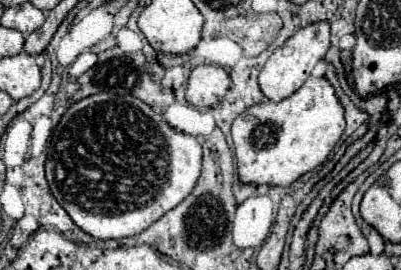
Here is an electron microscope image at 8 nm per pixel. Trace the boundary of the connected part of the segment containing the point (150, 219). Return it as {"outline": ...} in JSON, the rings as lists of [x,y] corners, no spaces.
{"outline":[[[94,94],[74,102],[56,124],[46,158],[46,180],[58,204],[90,236],[100,240],[136,236],[178,206],[194,188],[202,168],[202,148],[194,136],[176,132],[152,106],[118,94]]]}

